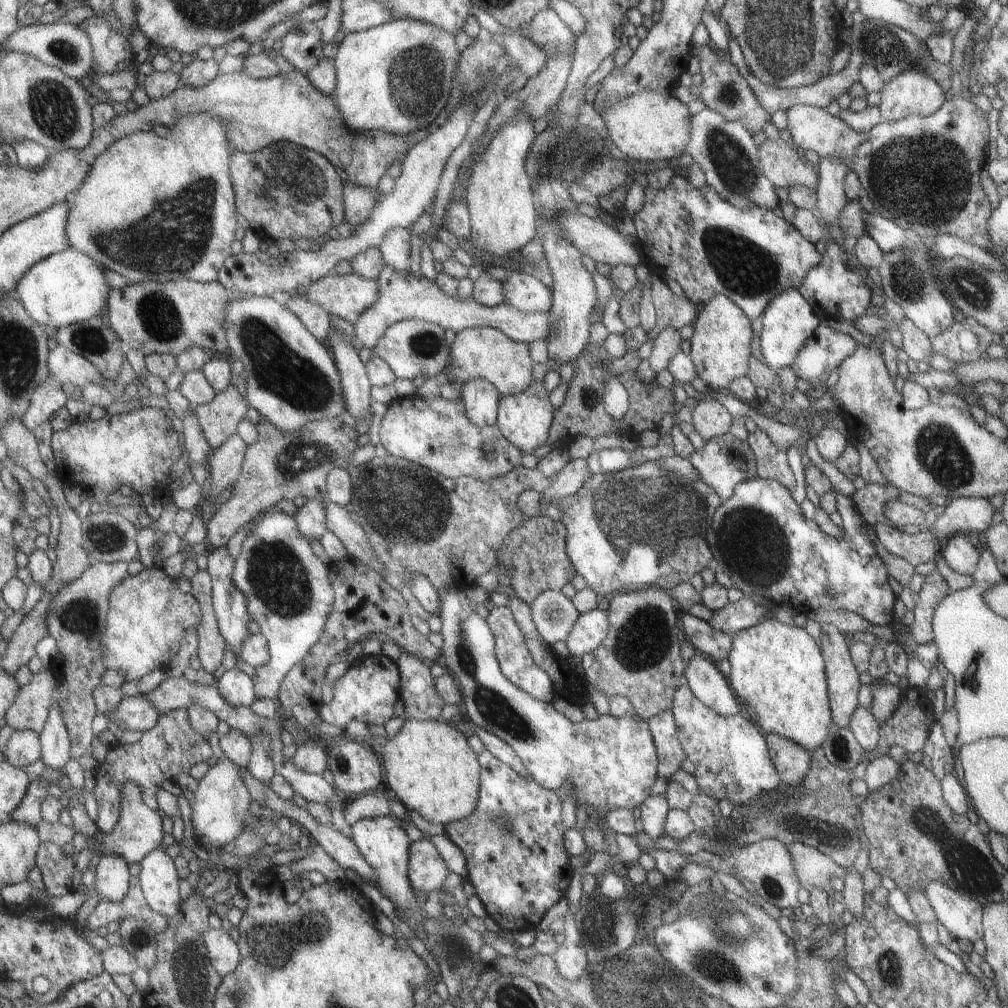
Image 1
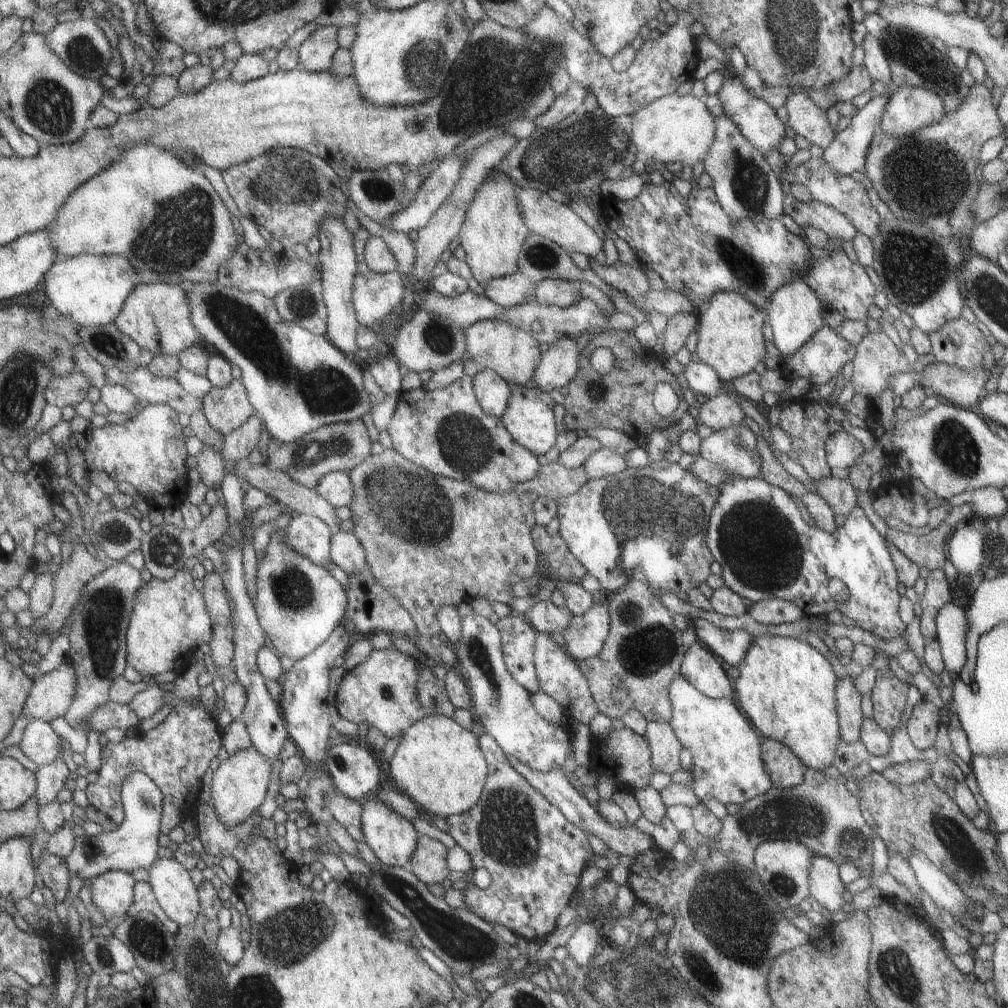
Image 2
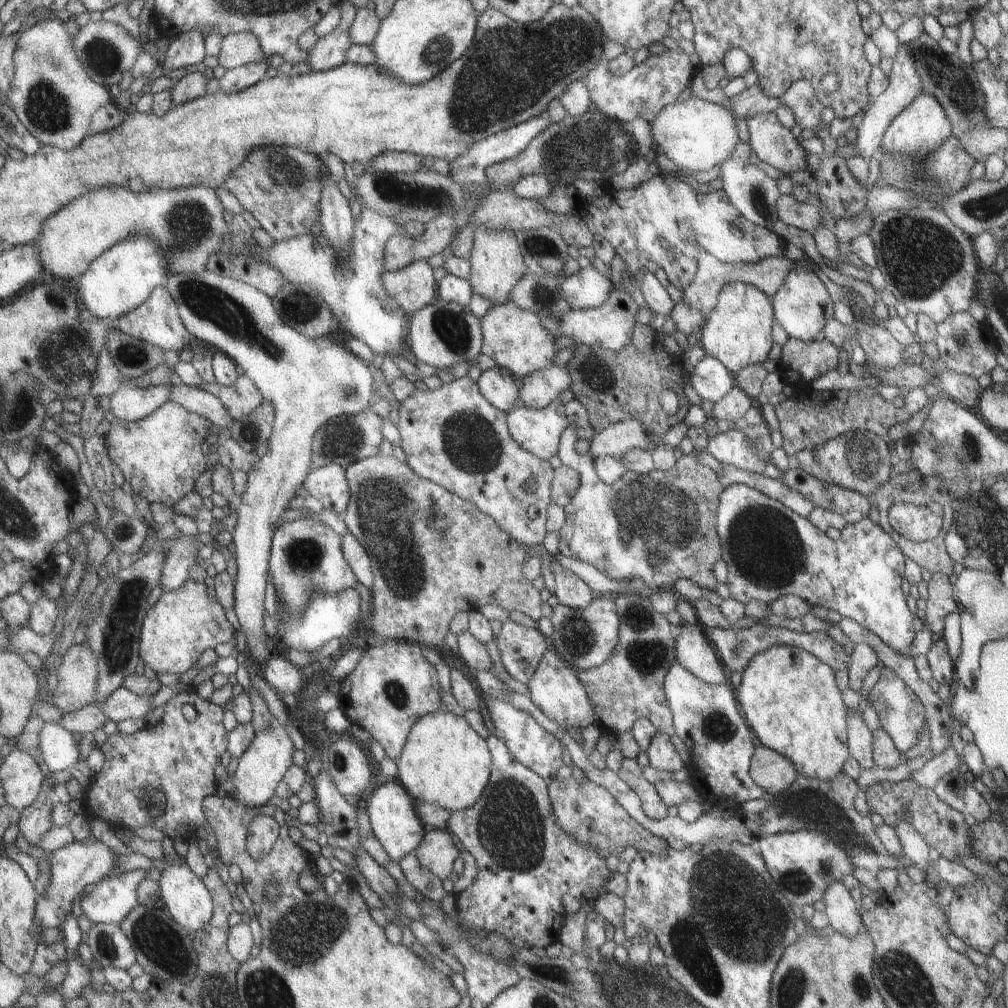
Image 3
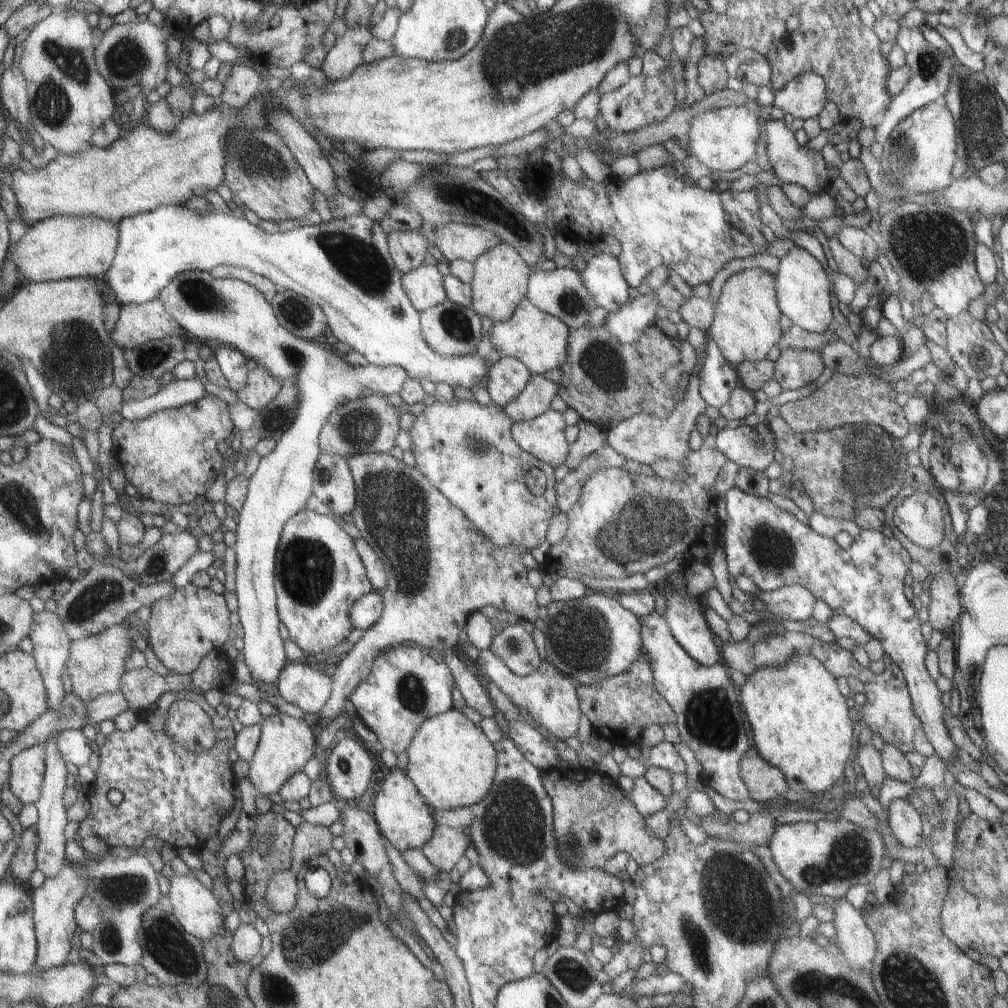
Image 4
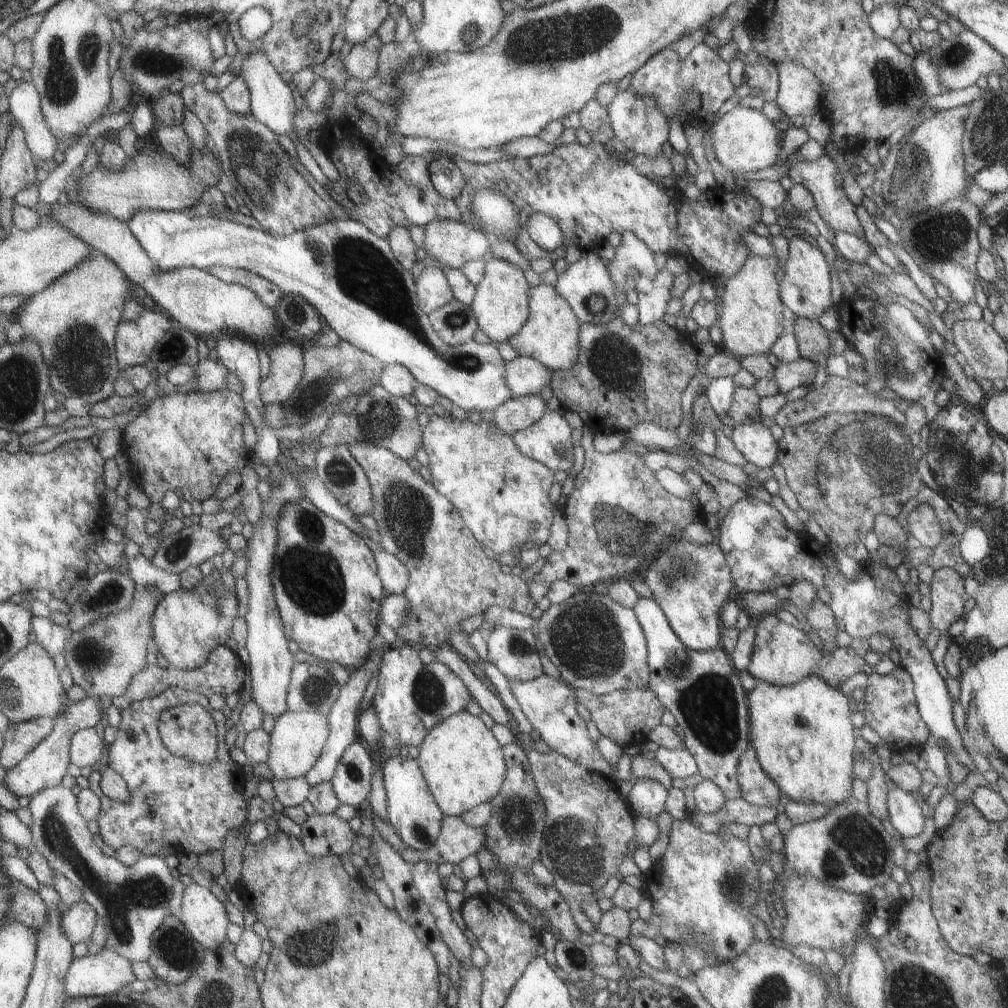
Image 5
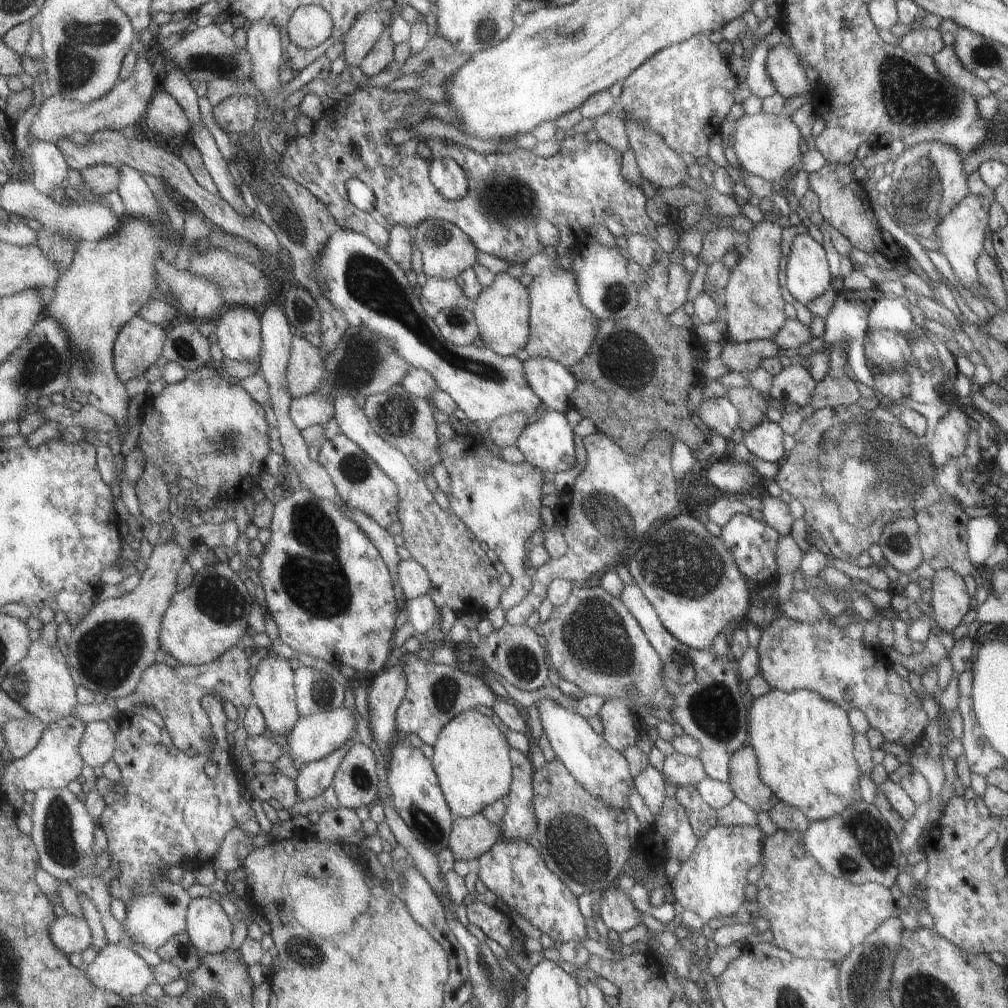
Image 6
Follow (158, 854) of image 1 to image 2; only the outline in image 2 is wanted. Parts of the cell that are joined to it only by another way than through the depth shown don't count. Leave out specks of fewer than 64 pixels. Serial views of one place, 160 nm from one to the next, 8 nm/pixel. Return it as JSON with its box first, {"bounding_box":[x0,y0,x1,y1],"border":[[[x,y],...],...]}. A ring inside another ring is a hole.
{"bounding_box":[147,857,202,926],"border":[[[173,857],[158,858],[147,871],[149,873],[148,884],[167,916],[180,926],[195,923],[195,920],[202,915],[202,898],[199,896],[197,886],[191,880],[191,872]]]}

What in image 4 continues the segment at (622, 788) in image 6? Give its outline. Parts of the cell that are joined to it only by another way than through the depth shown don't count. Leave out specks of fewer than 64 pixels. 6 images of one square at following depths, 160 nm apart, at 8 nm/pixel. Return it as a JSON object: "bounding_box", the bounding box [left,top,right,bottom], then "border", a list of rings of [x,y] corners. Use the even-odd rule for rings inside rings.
{"bounding_box":[479,648,582,740],"border":[[[490,648],[479,650],[479,673],[484,680],[492,682],[509,698],[518,710],[524,710],[537,726],[541,726],[549,735],[562,740],[577,732],[577,723],[582,712],[579,710],[575,694],[576,683],[561,674],[549,661],[545,660],[534,673],[525,676],[513,674],[510,668]]]}

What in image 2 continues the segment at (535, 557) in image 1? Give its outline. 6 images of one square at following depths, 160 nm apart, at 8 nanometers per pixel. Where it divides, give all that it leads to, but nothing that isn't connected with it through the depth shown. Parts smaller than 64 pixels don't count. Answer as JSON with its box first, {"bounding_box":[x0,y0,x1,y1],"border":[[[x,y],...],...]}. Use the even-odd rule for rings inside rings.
{"bounding_box":[531,523,585,590],"border":[[[534,523],[531,538],[535,552],[539,552],[539,568],[535,572],[541,572],[537,585],[540,590],[547,586],[555,589],[561,582],[579,583],[585,576],[583,566],[571,556],[559,534],[549,535],[545,526]]]}

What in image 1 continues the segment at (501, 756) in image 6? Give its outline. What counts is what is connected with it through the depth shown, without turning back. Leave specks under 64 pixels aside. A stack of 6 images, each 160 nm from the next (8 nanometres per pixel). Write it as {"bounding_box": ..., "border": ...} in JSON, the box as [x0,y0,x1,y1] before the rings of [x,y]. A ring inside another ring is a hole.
{"bounding_box":[377,719,482,826],"border":[[[407,719],[402,729],[391,739],[377,743],[383,755],[383,764],[387,771],[387,782],[407,810],[415,810],[423,819],[447,826],[455,821],[473,815],[478,807],[482,765],[479,757],[471,748],[470,740],[462,734],[457,726],[441,719],[417,720]]]}

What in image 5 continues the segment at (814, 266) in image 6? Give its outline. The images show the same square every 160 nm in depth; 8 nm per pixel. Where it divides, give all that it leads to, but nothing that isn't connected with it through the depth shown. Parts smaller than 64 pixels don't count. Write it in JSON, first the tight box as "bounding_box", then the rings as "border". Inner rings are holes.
{"bounding_box":[778,232,835,319],"border":[[[799,232],[788,240],[787,258],[783,278],[778,285],[782,306],[803,319],[815,319],[835,301],[834,278],[821,251],[799,237]]]}

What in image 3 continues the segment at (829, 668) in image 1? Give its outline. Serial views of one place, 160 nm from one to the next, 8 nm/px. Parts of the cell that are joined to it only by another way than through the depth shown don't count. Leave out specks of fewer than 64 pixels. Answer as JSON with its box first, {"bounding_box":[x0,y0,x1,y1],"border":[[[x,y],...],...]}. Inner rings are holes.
{"bounding_box":[845,708,874,769],"border":[[[846,708],[845,728],[846,746],[850,758],[853,758],[859,769],[867,769],[874,766],[871,758],[871,734],[865,722],[863,722],[861,712],[856,708]]]}

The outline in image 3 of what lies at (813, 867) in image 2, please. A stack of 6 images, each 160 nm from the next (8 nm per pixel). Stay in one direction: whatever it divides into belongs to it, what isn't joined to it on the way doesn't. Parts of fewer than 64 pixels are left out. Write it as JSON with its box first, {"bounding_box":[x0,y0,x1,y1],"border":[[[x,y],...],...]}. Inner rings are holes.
{"bounding_box":[821,881,862,938],"border":[[[840,881],[825,884],[821,900],[825,916],[829,921],[828,925],[834,932],[839,932],[847,938],[859,932],[862,926],[860,914],[857,914],[859,904],[851,899],[849,892]]]}

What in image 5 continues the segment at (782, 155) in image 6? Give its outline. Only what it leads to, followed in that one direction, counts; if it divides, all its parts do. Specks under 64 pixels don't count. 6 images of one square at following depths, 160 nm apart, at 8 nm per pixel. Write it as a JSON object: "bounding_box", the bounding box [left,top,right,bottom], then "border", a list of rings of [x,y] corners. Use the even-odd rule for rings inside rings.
{"bounding_box":[707,105,783,175],"border":[[[741,105],[731,108],[719,120],[712,119],[707,132],[713,141],[713,159],[718,160],[723,168],[735,175],[761,171],[773,166],[779,156],[783,137],[783,131],[777,129],[774,122],[767,119],[760,110]]]}

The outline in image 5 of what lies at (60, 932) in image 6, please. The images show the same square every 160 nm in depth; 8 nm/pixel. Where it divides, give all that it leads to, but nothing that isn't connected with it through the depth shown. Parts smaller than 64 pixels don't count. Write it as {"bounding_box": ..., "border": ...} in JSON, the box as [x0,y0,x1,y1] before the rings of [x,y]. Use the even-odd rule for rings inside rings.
{"bounding_box":[62,901,97,944],"border":[[[87,901],[64,912],[62,931],[73,944],[86,944],[95,932],[97,911]]]}

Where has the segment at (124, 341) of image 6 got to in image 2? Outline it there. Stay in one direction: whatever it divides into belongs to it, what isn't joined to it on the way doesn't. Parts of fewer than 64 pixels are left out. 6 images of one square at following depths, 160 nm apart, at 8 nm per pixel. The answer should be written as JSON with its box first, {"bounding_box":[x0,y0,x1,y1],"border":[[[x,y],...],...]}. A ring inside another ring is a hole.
{"bounding_box":[114,282,203,355],"border":[[[141,282],[127,303],[123,304],[122,312],[119,312],[114,324],[133,342],[137,342],[141,348],[155,355],[179,355],[203,340],[192,320],[189,294],[181,283]]]}

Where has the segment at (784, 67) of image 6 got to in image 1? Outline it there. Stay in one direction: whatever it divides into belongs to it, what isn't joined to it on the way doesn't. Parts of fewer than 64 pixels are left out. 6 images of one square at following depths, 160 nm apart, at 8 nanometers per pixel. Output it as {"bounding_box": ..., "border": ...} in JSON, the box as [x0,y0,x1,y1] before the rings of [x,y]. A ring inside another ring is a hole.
{"bounding_box":[786,95,992,250],"border":[[[960,95],[949,97],[932,115],[907,115],[896,121],[879,122],[863,132],[854,131],[821,107],[793,105],[786,108],[786,115],[791,144],[803,151],[813,150],[819,158],[831,157],[844,162],[848,170],[858,176],[864,194],[873,203],[873,211],[883,218],[923,238],[943,233],[986,250],[990,248],[986,222],[992,209],[978,179],[980,170],[987,163],[984,152],[990,138],[987,137],[986,113],[968,99]]]}

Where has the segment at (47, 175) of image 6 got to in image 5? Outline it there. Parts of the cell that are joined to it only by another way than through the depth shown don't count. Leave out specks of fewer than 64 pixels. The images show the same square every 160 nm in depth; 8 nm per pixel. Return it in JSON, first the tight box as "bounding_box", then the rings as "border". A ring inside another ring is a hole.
{"bounding_box":[8,80,58,165],"border":[[[18,80],[17,88],[8,98],[10,114],[15,122],[21,123],[26,132],[26,143],[38,165],[45,160],[55,160],[58,153],[58,138],[46,125],[42,111],[42,98],[37,87],[32,83]]]}

